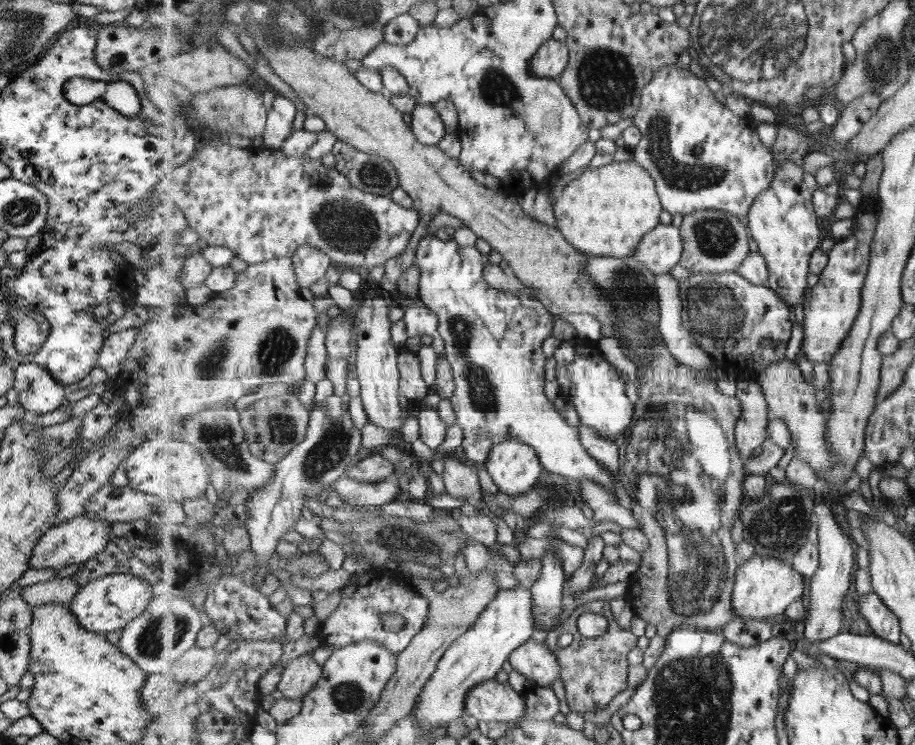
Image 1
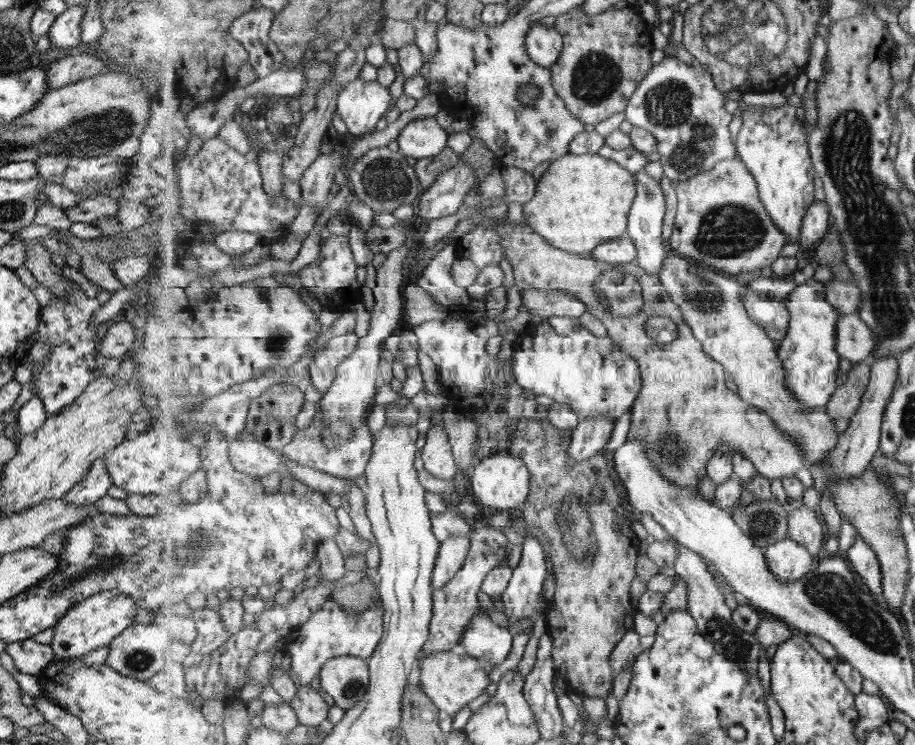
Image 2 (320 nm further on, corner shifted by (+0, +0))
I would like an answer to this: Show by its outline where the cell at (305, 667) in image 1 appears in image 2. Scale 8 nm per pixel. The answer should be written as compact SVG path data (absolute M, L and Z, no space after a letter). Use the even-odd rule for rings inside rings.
M310 685L298 688L297 697L289 705L299 716L301 725L317 727L329 718L329 704Z

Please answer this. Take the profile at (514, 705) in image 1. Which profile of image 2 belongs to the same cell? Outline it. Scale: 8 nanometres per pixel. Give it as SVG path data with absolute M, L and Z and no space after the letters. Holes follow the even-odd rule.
M451 651L429 653L418 661L421 688L424 694L443 712L444 715L455 716L459 711L467 709L467 704L485 693L491 684L487 672L483 670L483 662L473 658L469 653L455 654Z

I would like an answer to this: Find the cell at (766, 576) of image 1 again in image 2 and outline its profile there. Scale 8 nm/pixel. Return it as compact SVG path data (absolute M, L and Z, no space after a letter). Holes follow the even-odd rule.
M790 537L768 546L765 553L770 569L788 583L802 579L813 568L814 555Z

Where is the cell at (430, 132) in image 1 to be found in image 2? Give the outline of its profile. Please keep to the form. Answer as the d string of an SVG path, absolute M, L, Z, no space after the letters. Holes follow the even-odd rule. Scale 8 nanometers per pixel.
M437 118L415 119L407 123L397 138L399 150L416 160L437 156L448 146L450 135Z

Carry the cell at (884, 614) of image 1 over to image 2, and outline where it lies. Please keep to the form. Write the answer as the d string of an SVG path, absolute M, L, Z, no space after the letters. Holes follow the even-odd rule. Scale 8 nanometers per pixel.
M857 535L853 546L846 556L852 568L863 577L869 589L875 594L883 595L883 571L875 549L861 535Z

